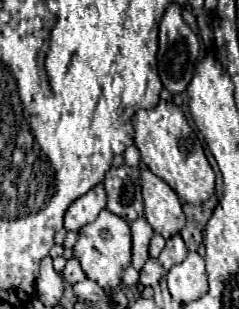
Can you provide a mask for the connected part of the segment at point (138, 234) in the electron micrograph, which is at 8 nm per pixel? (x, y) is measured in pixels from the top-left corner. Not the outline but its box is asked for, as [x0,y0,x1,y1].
[130,217,154,271]

